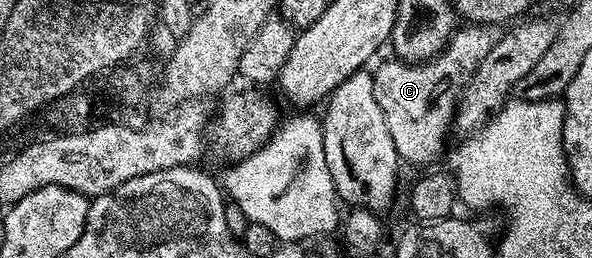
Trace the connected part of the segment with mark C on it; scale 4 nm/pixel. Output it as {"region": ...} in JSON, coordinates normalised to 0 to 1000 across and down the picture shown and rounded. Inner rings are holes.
{"region":[[[791,93],[787,105],[770,109],[758,171],[726,236],[711,252],[689,252],[684,236],[659,229],[660,236],[647,236],[630,267],[630,384],[637,384],[639,407],[644,411],[644,446],[650,446],[650,492],[657,492],[657,523],[664,535],[664,570],[671,570],[676,628],[721,640],[715,647],[733,643],[728,636],[747,601],[748,574],[755,562],[755,512],[764,512],[782,345],[845,140],[845,116],[838,101]]]}

